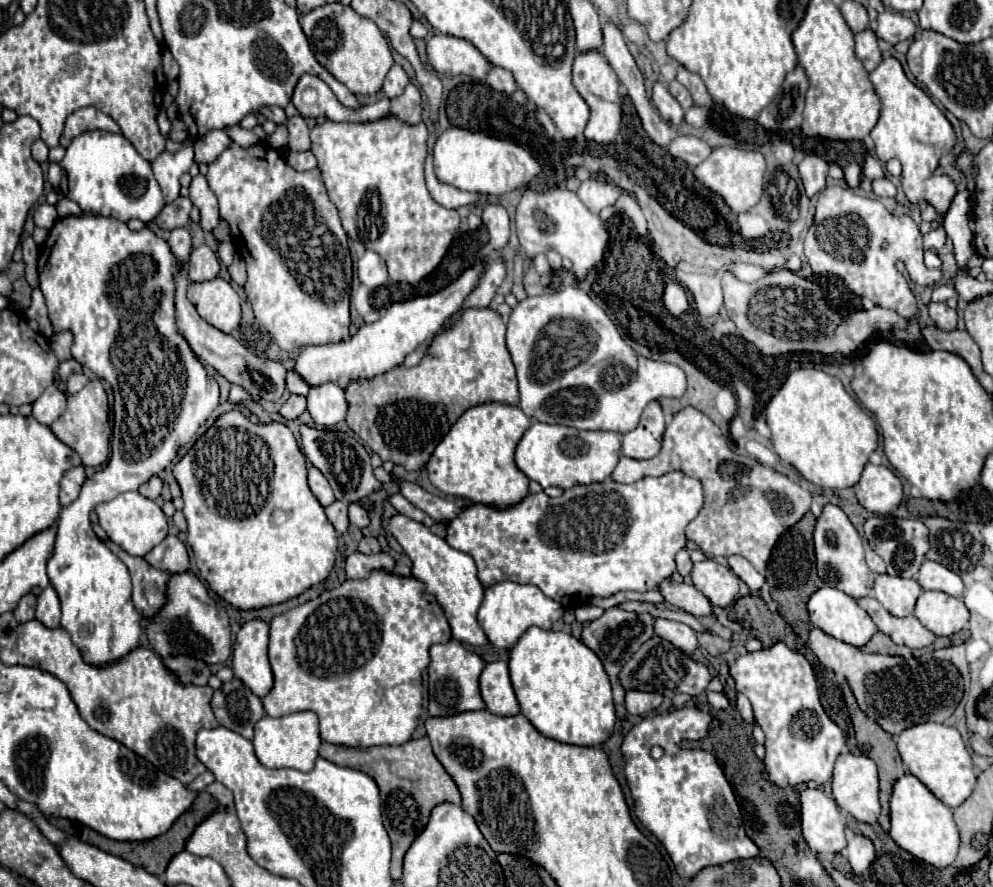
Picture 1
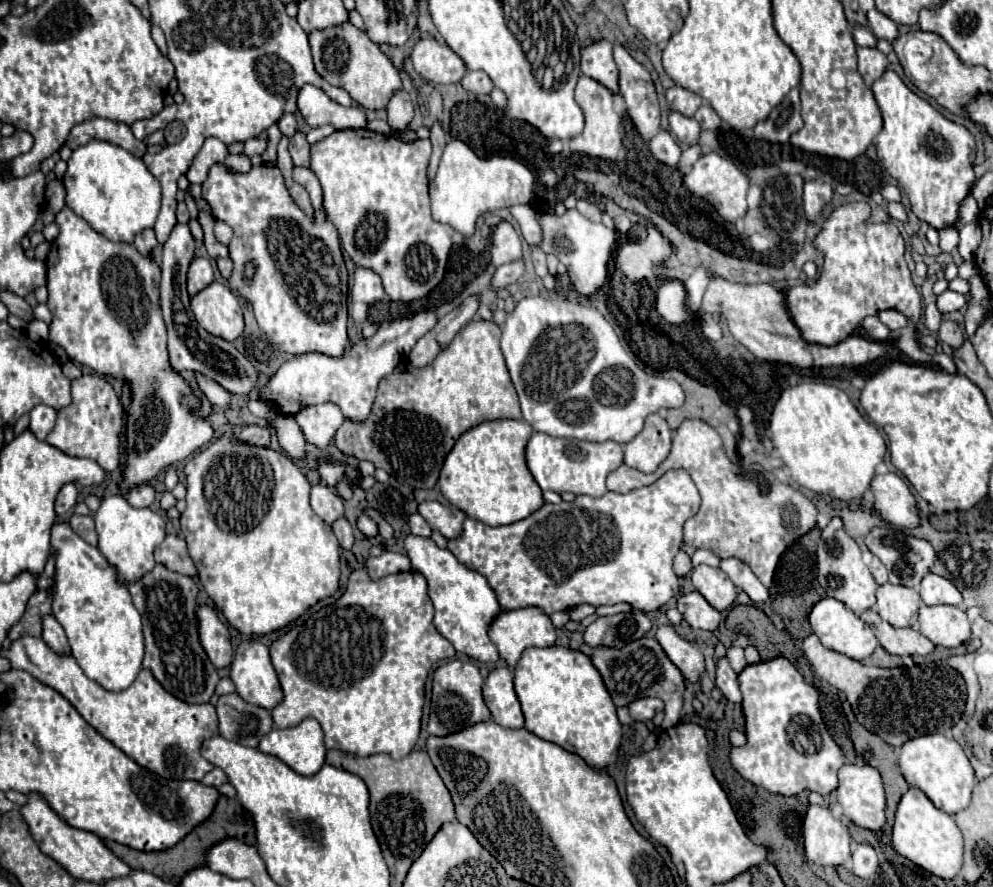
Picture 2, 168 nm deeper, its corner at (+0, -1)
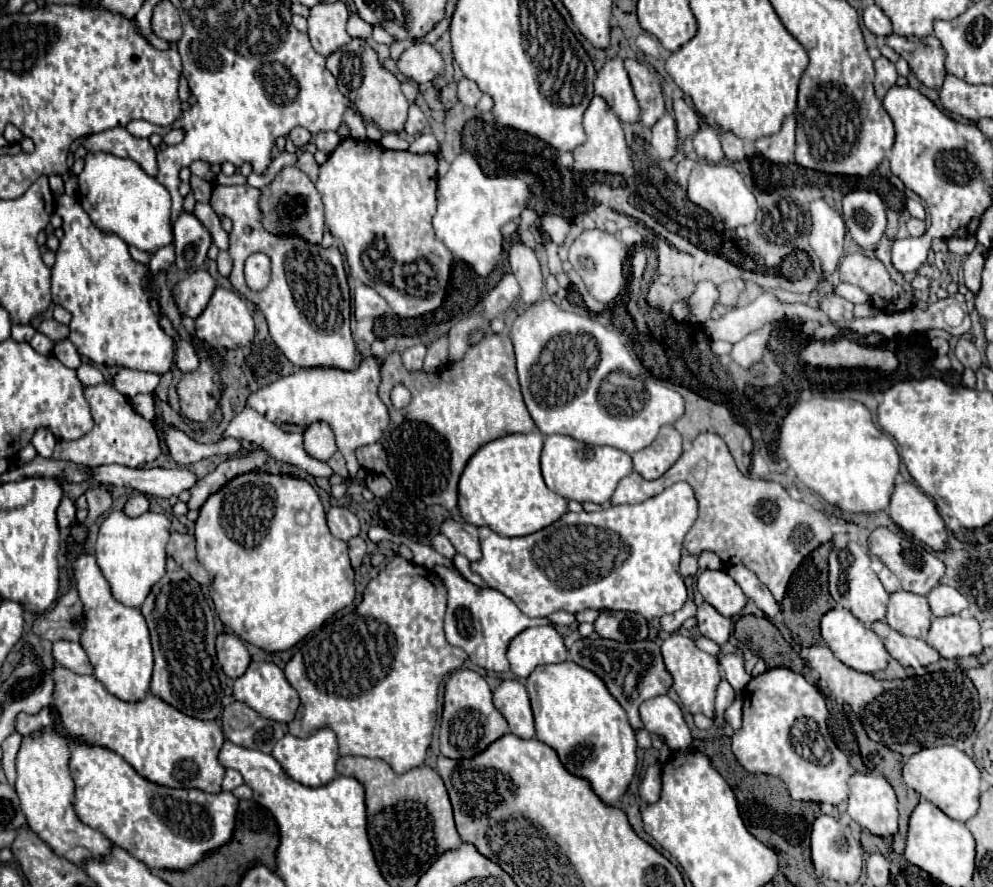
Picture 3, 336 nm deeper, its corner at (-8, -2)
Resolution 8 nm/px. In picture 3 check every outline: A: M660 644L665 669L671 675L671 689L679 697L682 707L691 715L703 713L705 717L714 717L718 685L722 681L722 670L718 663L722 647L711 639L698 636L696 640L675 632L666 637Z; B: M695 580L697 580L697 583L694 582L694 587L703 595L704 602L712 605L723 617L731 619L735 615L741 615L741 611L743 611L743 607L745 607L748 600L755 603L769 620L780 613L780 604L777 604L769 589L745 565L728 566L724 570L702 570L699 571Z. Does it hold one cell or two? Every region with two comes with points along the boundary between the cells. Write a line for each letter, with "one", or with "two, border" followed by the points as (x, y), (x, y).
A: two, border (694, 640), (693, 642), (699, 648), (718, 658)
B: two, border (725, 569), (725, 572), (748, 599)

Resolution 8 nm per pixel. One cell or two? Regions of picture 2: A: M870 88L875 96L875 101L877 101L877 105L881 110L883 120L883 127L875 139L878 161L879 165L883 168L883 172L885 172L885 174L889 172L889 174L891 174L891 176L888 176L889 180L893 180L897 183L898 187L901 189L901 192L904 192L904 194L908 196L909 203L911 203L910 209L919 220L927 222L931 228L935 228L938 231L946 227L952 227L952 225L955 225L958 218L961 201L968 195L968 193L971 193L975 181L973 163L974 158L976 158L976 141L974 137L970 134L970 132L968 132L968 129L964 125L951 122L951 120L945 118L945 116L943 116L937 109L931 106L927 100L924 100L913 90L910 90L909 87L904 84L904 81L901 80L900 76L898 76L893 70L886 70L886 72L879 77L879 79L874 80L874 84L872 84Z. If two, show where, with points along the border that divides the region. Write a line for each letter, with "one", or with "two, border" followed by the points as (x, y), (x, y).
A: one

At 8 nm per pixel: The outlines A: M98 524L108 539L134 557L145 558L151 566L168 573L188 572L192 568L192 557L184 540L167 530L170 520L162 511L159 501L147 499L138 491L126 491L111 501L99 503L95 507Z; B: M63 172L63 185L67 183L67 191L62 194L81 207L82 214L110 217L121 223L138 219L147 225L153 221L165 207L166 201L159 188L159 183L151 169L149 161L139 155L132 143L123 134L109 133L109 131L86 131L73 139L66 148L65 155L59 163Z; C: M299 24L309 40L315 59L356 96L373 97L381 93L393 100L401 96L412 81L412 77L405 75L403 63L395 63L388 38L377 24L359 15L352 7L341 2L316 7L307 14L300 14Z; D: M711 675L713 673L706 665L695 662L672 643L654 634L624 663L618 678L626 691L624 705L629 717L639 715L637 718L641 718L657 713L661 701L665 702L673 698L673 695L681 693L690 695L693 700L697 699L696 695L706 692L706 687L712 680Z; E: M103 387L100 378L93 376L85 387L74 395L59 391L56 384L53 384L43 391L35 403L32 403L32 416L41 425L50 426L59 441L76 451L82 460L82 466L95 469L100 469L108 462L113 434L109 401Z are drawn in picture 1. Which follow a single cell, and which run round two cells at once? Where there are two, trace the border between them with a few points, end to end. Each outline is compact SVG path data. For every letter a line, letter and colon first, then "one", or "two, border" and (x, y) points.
A: two, border (170, 532), (157, 544), (145, 557)
B: one
C: two, border (395, 63), (385, 75), (381, 92)
D: two, border (626, 692), (631, 689), (658, 692), (666, 699)
E: two, border (67, 395), (63, 412), (49, 425)

